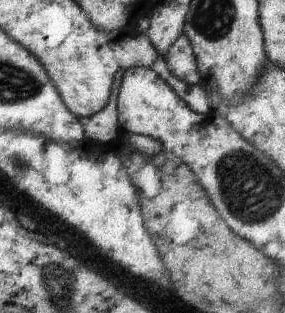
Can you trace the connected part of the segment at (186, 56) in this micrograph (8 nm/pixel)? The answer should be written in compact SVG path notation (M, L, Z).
M181 35L164 54L167 68L175 78L190 85L199 84L199 71L190 40Z

